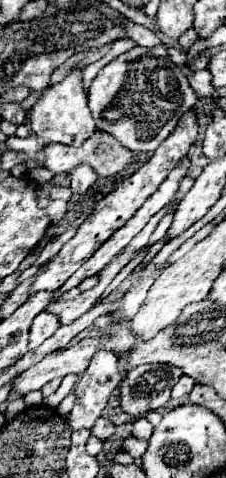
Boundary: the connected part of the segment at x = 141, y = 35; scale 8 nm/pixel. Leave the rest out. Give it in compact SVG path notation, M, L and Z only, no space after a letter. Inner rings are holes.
M125 18L123 26L125 26L125 32L127 32L139 46L157 46L157 44L161 42L155 32L151 32L151 30L145 28L143 24L137 24L137 22L129 20L129 18Z

